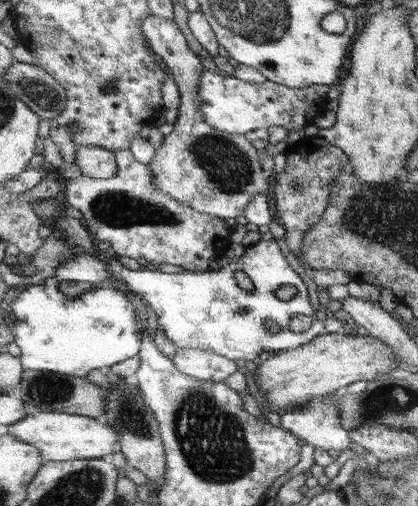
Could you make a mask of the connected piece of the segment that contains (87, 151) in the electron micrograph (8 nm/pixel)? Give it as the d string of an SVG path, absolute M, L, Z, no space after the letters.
M85 146L79 151L76 165L80 167L82 174L94 179L110 179L118 175L118 162L112 151L102 147Z

